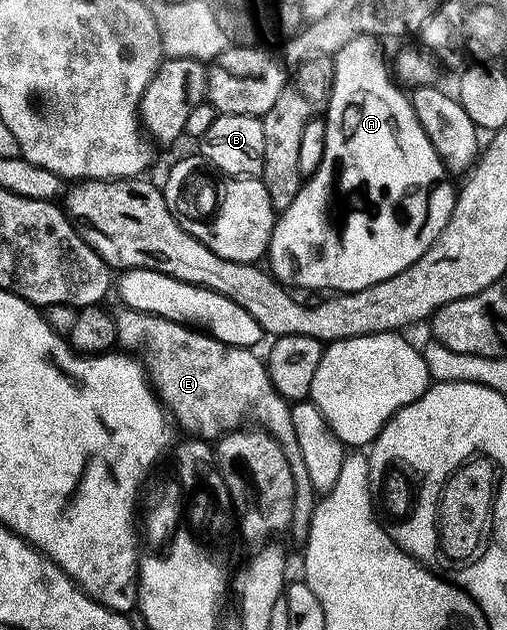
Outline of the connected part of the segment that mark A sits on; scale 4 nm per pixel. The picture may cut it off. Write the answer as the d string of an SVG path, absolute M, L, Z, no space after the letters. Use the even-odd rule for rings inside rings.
M378 37L356 38L353 43L347 44L346 48L342 48L334 57L336 75L334 76L332 99L330 99L326 111L326 150L322 156L322 162L318 172L314 172L300 187L294 204L290 205L288 211L279 215L268 245L266 262L269 262L267 265L270 267L270 273L285 288L297 286L300 290L328 290L324 292L352 294L368 289L372 285L382 284L383 281L406 272L411 265L426 255L426 252L442 236L442 232L456 208L458 186L451 182L453 179L450 177L448 167L438 156L430 136L426 136L426 128L422 128L422 124L418 120L411 97L397 85L390 75L390 66L388 62L384 63L384 50L380 45L382 42Z

